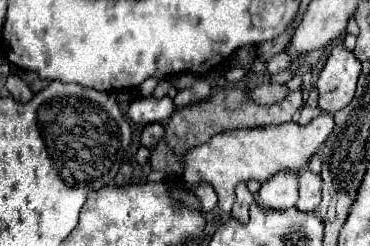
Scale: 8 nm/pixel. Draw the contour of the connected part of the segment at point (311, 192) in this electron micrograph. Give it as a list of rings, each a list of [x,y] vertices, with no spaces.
[[[310,170],[300,172],[300,190],[298,190],[298,202],[296,208],[300,212],[312,212],[320,204],[320,188],[322,188],[322,178],[312,174]]]

